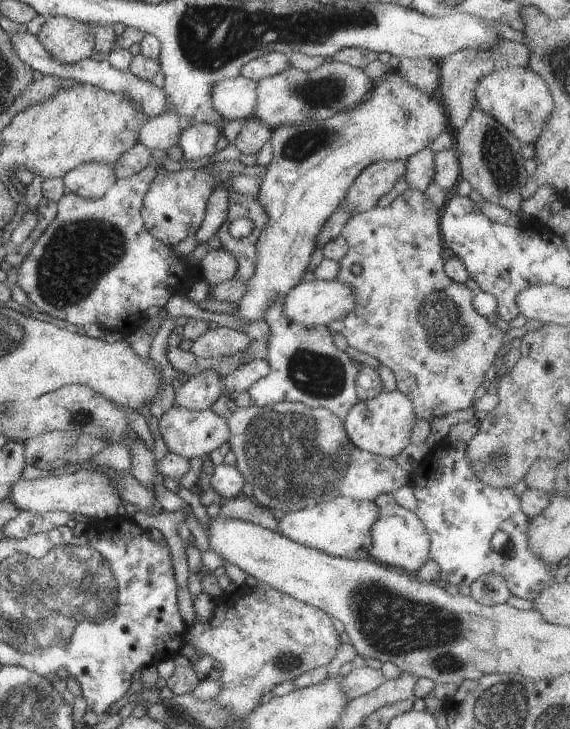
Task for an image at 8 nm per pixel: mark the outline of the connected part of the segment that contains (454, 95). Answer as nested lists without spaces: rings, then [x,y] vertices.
[[[508,39],[500,40],[494,48],[488,48],[488,50],[462,48],[444,56],[439,62],[439,91],[442,93],[440,102],[446,110],[448,122],[452,126],[459,127],[468,120],[474,108],[476,85],[483,76],[488,76],[502,68],[510,68],[510,66],[524,68],[528,65],[528,56],[530,56],[530,48],[526,46],[526,43]]]

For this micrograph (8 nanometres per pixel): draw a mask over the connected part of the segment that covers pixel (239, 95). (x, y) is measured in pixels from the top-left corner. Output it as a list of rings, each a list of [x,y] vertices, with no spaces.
[[[242,75],[220,80],[210,92],[212,106],[216,108],[216,112],[220,112],[225,121],[252,118],[258,98],[257,86],[257,81]]]

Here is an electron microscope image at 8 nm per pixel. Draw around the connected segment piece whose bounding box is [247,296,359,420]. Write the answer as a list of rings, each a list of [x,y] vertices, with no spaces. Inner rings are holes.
[[[280,296],[264,312],[263,320],[270,328],[265,338],[268,344],[265,359],[269,362],[270,372],[247,392],[254,405],[259,407],[277,402],[302,403],[311,409],[326,408],[344,420],[352,406],[359,401],[355,383],[358,366],[346,351],[334,345],[333,335],[327,326],[304,326],[288,320],[283,310],[284,299],[284,296]]]

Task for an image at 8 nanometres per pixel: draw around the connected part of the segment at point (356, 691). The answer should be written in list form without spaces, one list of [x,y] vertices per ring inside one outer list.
[[[361,667],[353,668],[350,674],[338,679],[338,684],[340,684],[344,696],[353,699],[372,692],[386,680],[380,669]]]

